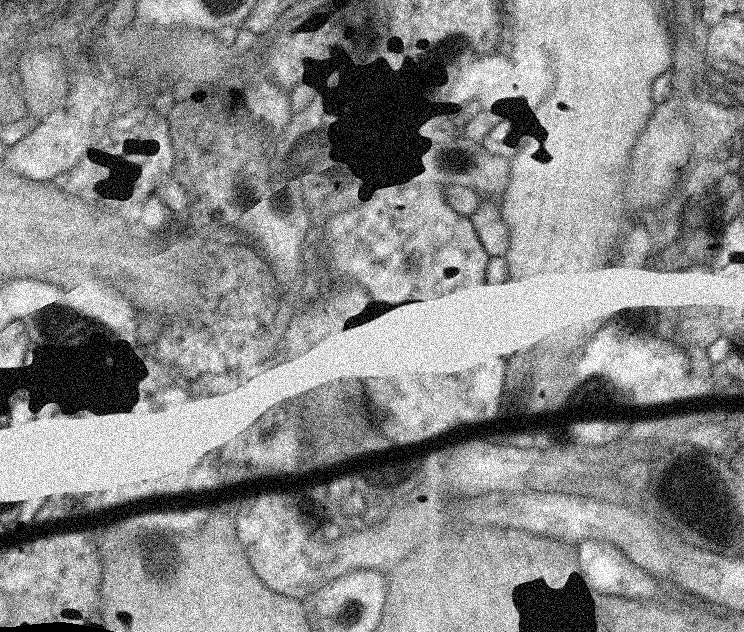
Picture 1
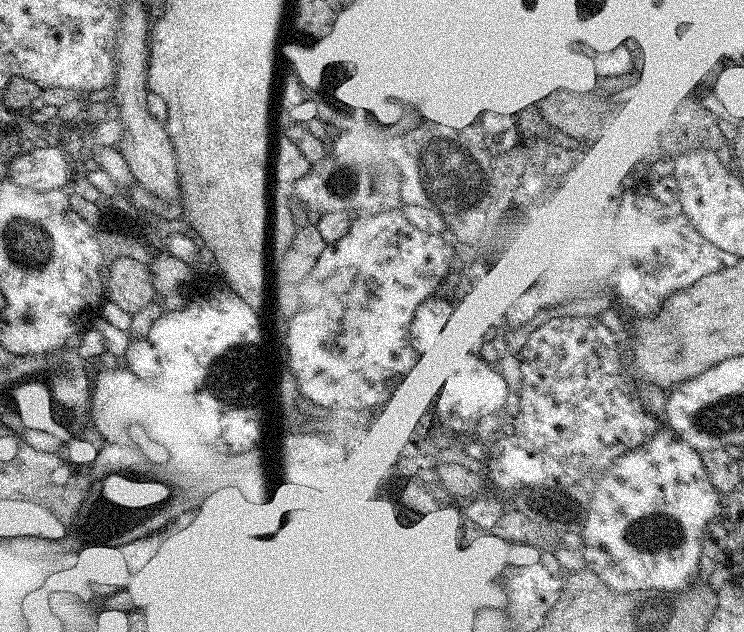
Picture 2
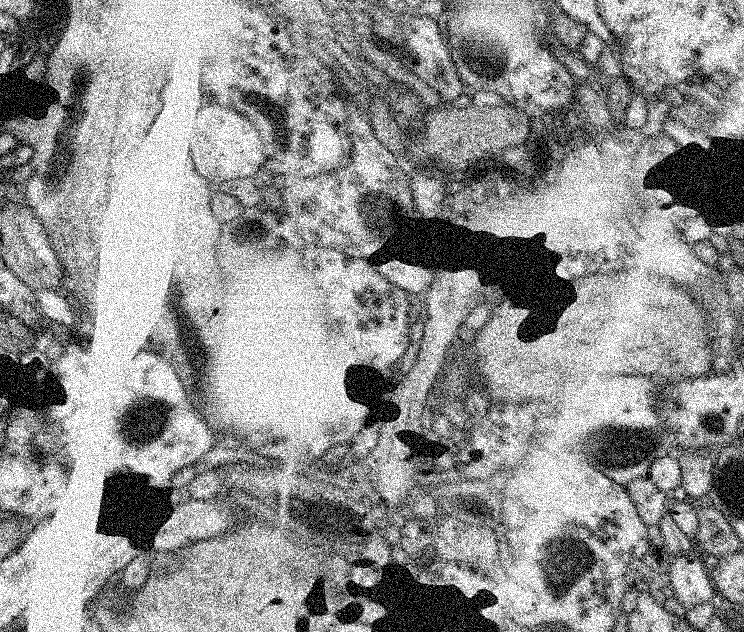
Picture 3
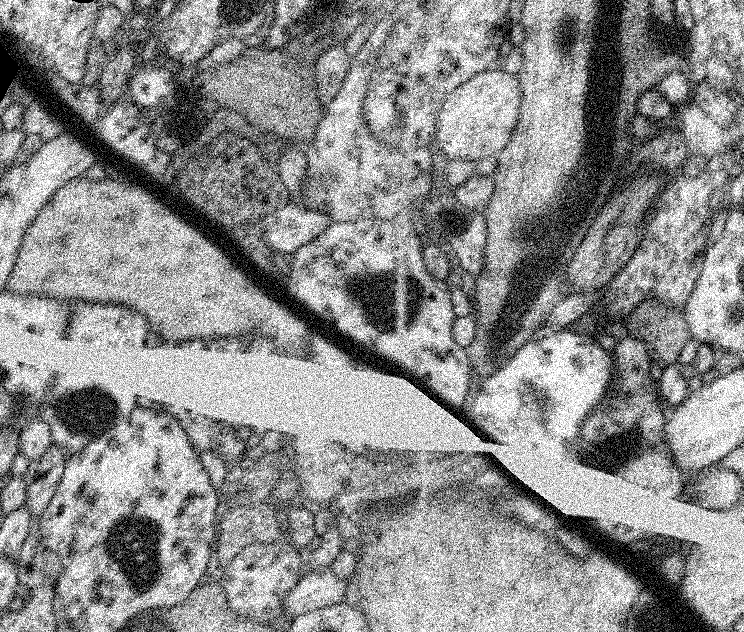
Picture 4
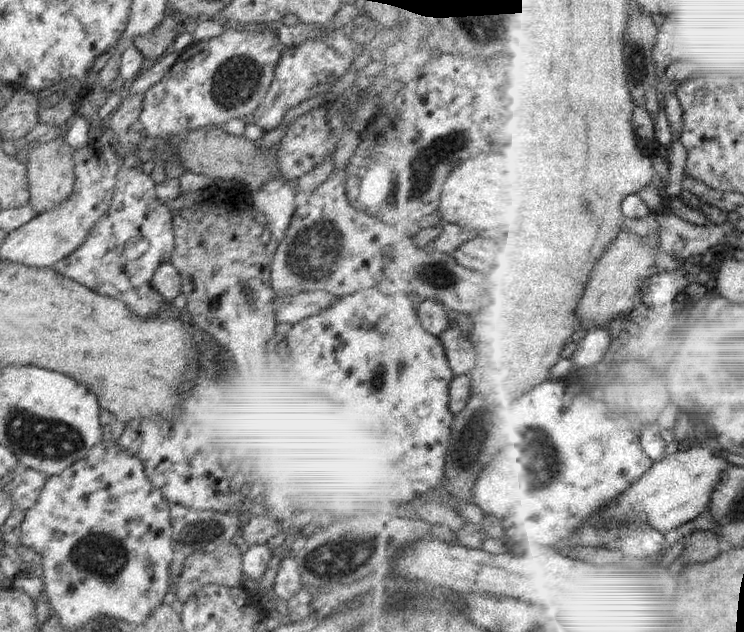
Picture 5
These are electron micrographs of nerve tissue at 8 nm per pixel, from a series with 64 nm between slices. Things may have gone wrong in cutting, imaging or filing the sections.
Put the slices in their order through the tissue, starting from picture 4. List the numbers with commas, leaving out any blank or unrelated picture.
4, 3, 5, 1, 2

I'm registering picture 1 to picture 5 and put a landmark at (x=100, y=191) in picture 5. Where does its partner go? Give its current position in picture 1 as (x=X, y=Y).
(x=96, y=101)

